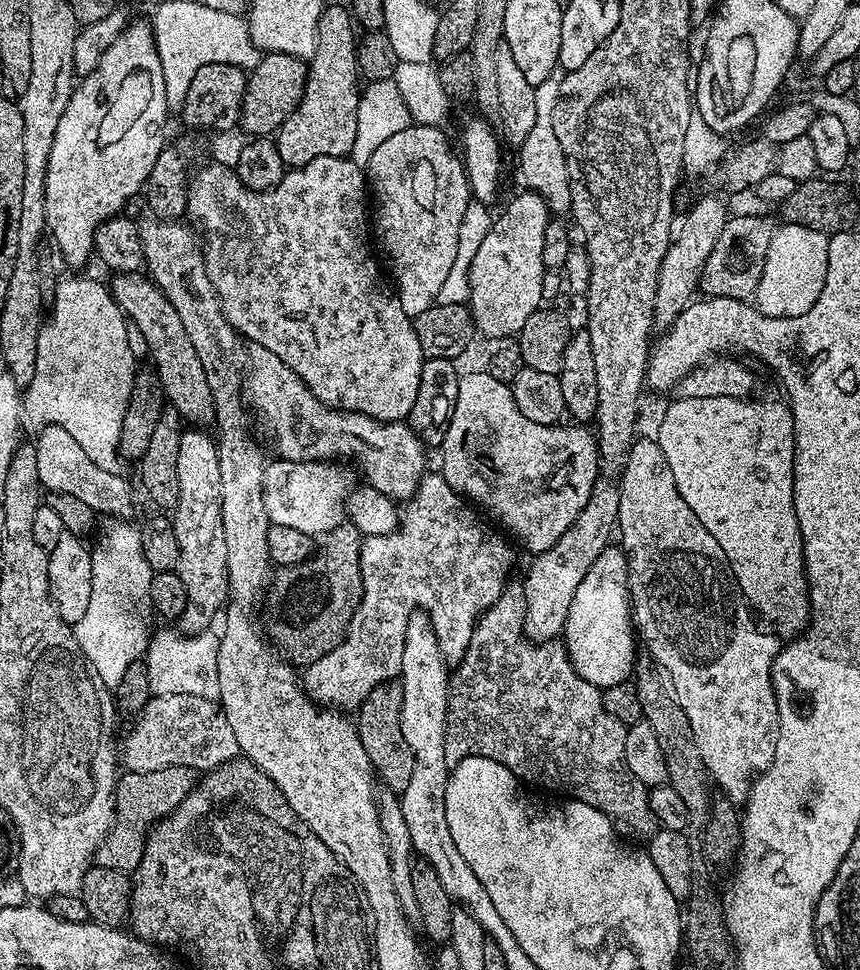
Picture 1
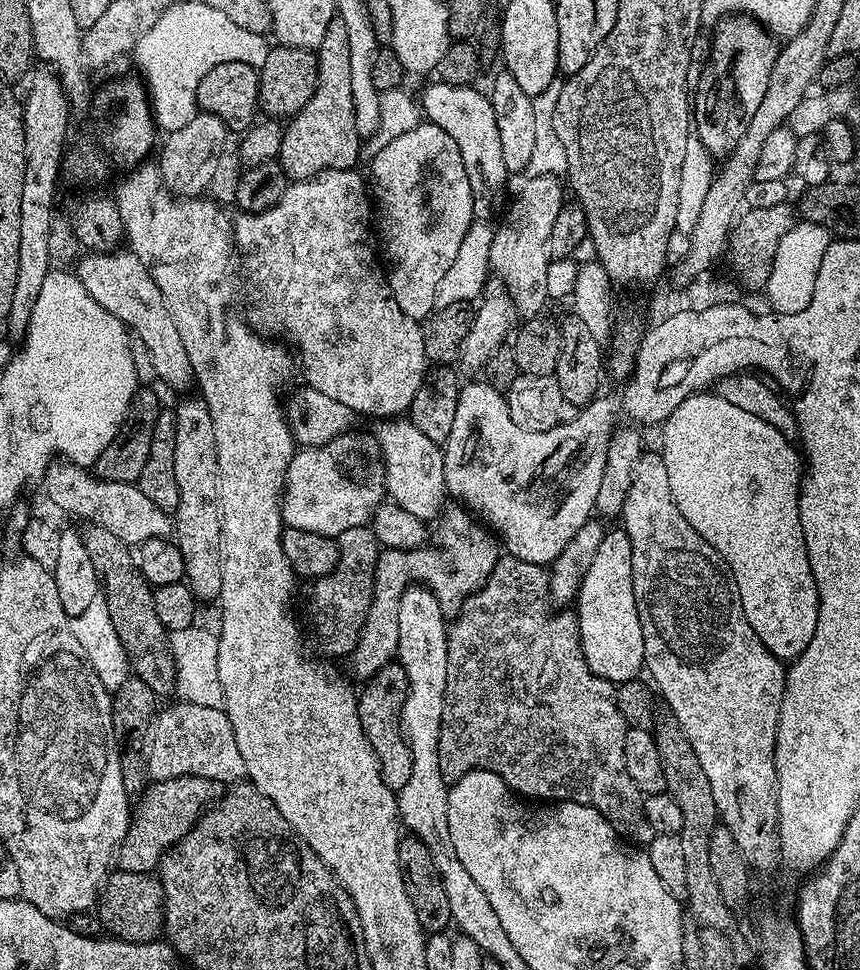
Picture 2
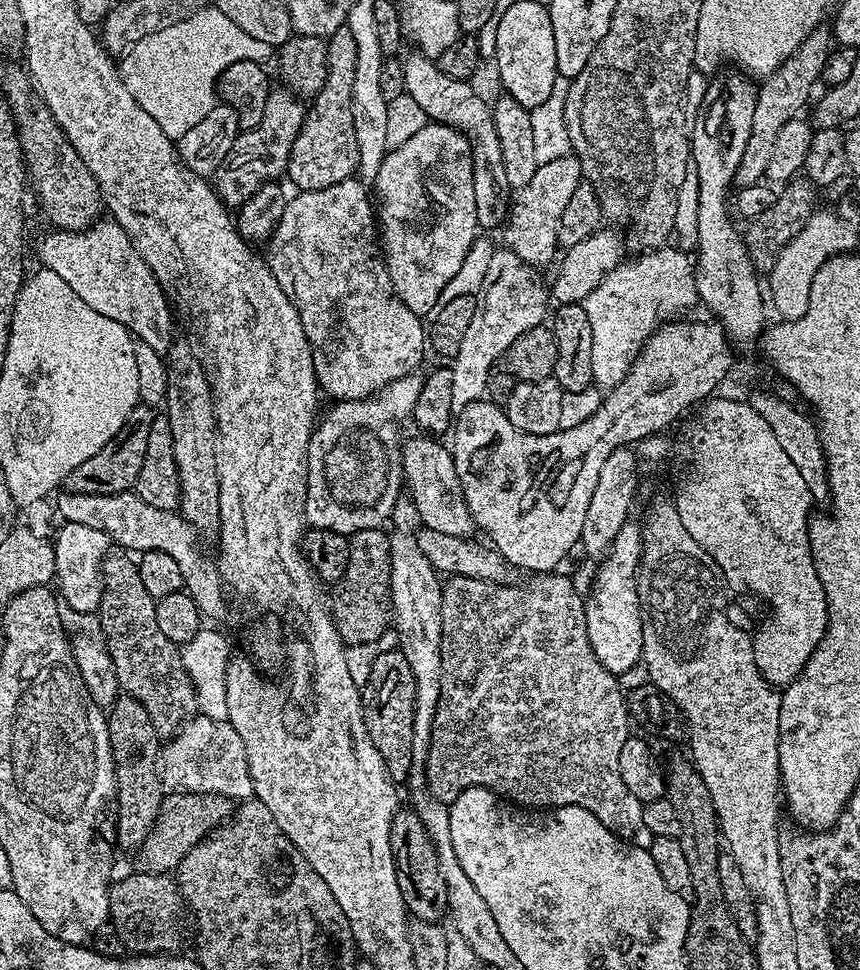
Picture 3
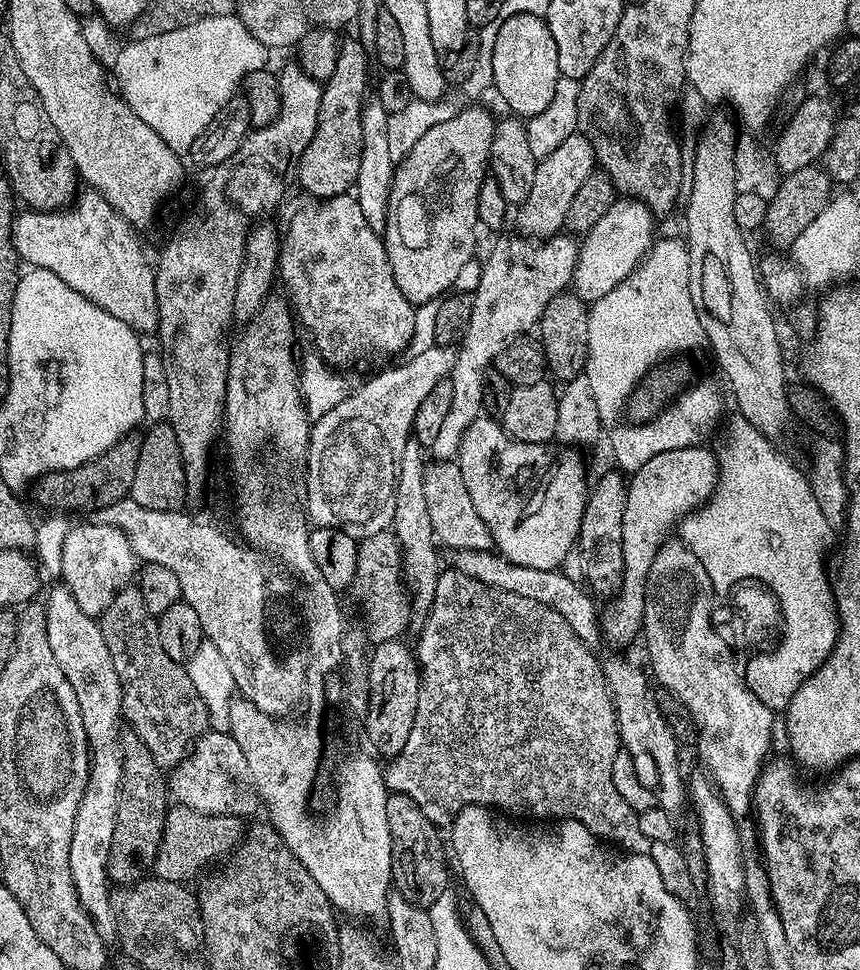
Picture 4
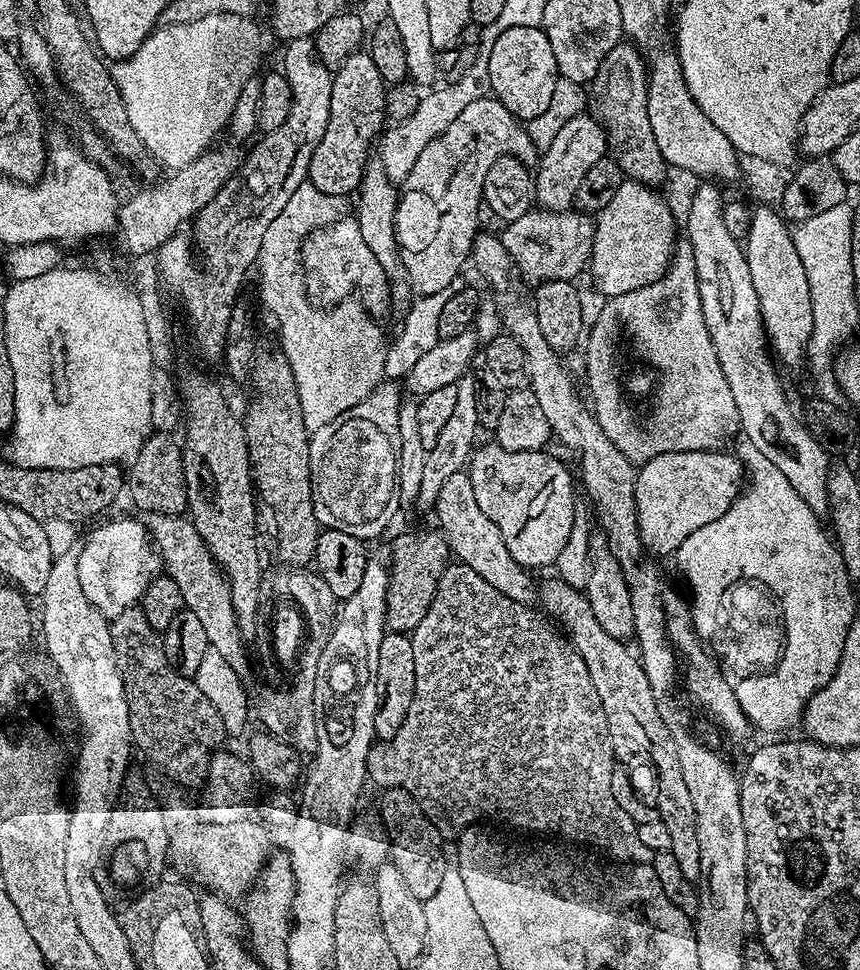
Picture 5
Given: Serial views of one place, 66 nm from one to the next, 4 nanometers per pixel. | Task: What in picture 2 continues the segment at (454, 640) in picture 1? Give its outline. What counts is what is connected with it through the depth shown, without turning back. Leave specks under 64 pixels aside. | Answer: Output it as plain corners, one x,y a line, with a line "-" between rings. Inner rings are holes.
460,506
450,508
439,517
440,529
434,532
434,540
436,536
440,543
437,548
384,548
377,555
370,610
366,614
366,622
360,631
356,649
350,657
353,670
363,678
371,678
378,674
378,670
397,659
398,602
413,582
431,590
445,614
456,614
465,598
483,588
496,569
502,555
497,537
483,523
477,522
471,511

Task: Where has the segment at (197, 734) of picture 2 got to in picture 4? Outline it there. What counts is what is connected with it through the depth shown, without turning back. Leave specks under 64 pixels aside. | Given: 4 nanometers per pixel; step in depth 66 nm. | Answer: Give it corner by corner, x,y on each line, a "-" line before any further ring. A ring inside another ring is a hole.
209,730
192,745
191,752
181,764
171,769
167,777
171,799
176,804
198,810
207,816
239,816
249,818
261,811
262,801
246,766
242,746
227,732

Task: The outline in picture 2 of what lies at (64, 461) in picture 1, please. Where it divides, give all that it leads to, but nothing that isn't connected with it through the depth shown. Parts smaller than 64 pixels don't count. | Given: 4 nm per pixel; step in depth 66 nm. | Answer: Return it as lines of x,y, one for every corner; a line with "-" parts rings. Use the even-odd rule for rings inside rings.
53,462
43,473
44,492
53,509
61,513
69,512
80,522
106,526
114,538
129,546
138,546
147,540
168,538
174,532
174,520
169,513
162,511
136,484
102,480
87,467
71,462

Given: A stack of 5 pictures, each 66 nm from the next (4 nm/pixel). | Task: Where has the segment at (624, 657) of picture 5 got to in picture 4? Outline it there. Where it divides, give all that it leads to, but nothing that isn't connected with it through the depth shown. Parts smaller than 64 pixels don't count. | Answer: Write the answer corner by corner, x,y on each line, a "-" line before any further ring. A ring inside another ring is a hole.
478,550
453,551
451,556
451,567
457,568
462,574
466,574
491,588
497,588
510,594
518,594
522,598
530,598
538,601
539,604
550,606
558,614
562,614
563,618
566,618
574,630
574,634
578,634
578,638
583,644
596,646
596,643
601,643
602,633
598,619
598,608
596,612
595,604
597,601
579,583
571,581
563,570
530,570
530,566
511,564
506,557
499,554
489,554
-
605,659
602,667
608,691
612,693
612,702
616,705
621,745
637,757
649,756
652,759
652,764
656,767
655,787
658,789
659,807
677,814
683,810
684,804
686,808
686,780
685,777
680,777
680,752
676,749
676,736
672,733
671,726
664,721
655,698
648,693
649,677
646,672
644,677
643,670
635,668
628,660

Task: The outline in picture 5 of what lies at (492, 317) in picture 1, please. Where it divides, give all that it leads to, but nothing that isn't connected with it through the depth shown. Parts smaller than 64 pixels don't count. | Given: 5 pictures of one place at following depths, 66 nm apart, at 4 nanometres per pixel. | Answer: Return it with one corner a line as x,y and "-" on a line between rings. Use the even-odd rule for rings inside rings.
591,114
570,118
554,137
548,148
543,149
534,172
536,181
535,203
549,212
567,212
575,205
578,186
586,178
586,170
594,166
608,152
608,136
600,121

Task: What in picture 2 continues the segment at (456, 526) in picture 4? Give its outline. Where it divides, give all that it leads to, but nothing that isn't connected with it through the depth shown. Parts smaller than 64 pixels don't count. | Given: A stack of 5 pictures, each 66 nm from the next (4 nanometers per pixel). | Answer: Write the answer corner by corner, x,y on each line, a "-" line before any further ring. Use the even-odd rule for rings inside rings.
388,418
381,424
384,425
374,432
374,439
384,461
384,486
391,503
402,506
402,510
414,514
414,518
425,522
431,522
432,519
435,521
445,507
444,496
446,497
448,492
446,474
444,473
443,447
430,438
426,438
426,434
422,434
422,430
418,430
418,426
414,426
411,419

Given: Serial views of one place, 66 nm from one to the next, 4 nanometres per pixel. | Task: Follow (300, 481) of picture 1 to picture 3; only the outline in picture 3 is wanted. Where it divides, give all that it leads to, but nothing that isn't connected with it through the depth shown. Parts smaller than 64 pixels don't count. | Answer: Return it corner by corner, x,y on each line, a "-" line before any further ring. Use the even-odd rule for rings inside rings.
413,374
388,385
383,392
367,396
365,400
341,400
333,403
328,417
315,425
308,443
308,489
304,503
304,519
311,527
325,528
351,534
379,528
389,523
402,488
392,481
392,455
397,455
396,435
400,423
411,417
414,402
418,402
418,390
422,390
424,376

